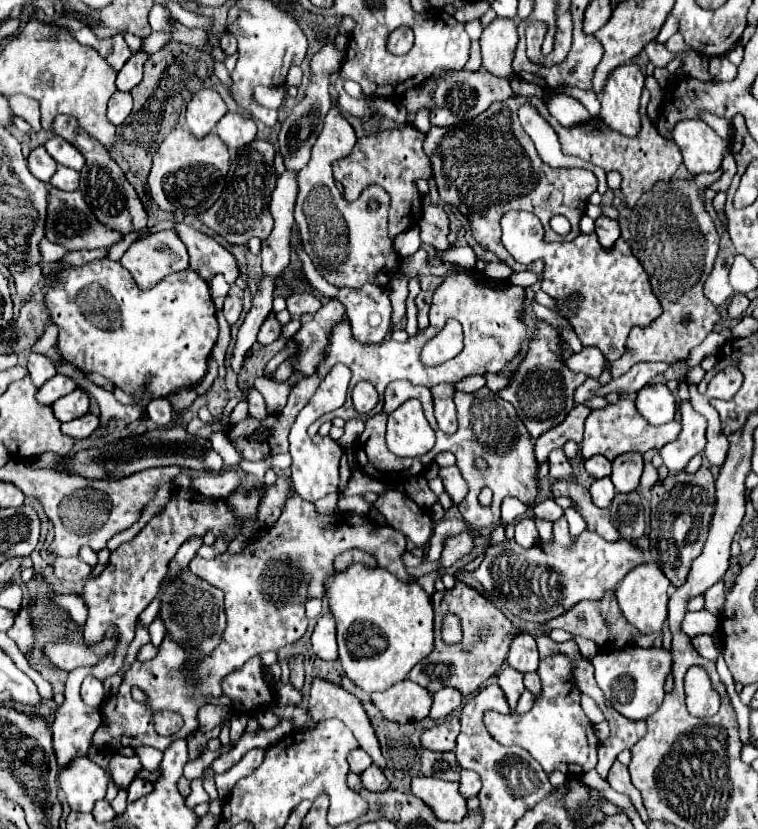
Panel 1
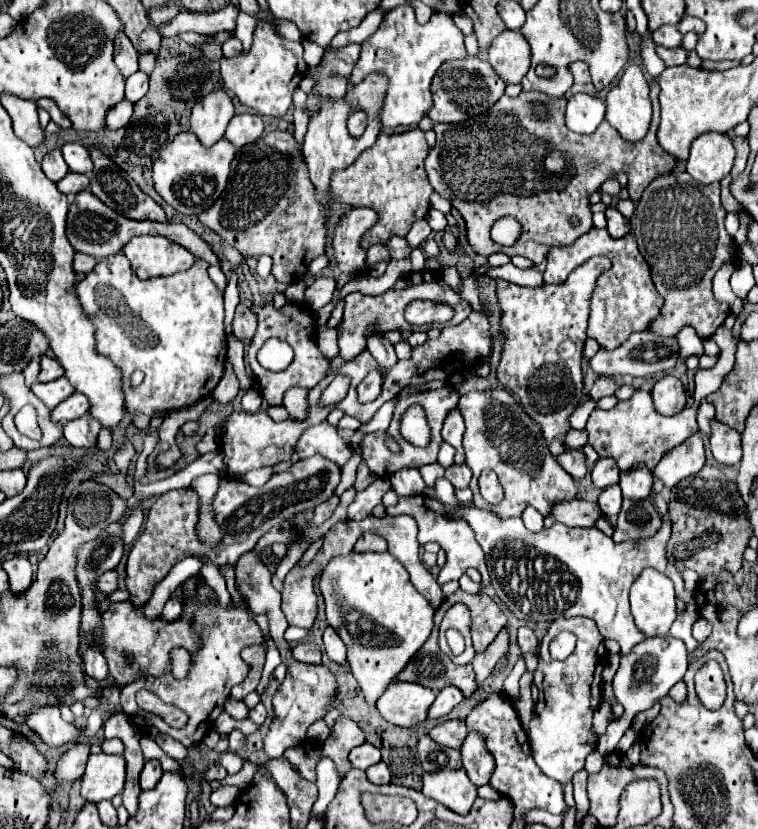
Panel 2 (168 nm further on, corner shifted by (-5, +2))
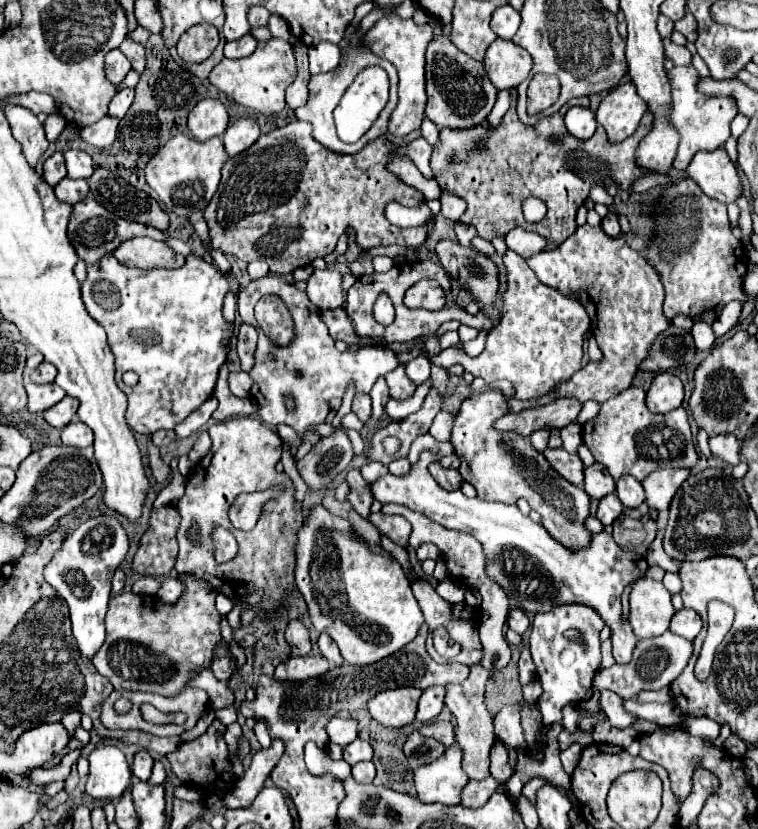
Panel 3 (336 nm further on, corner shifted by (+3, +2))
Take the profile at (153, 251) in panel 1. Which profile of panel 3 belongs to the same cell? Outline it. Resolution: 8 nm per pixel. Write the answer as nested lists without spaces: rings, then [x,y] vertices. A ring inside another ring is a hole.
[[[152,238],[126,240],[114,250],[114,256],[120,264],[132,268],[180,268],[184,264],[182,254]]]

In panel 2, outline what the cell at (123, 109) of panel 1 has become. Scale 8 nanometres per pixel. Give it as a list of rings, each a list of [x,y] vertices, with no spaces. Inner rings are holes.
[[[122,100],[116,106],[112,106],[112,110],[108,110],[108,114],[106,114],[106,128],[118,130],[118,128],[126,126],[132,116],[132,106],[134,104],[128,100]]]

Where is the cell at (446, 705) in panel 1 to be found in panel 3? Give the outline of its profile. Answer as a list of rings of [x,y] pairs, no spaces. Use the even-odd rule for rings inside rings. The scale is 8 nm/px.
[[[434,686],[422,692],[420,700],[418,700],[418,712],[416,712],[416,720],[418,722],[428,722],[432,718],[436,718],[442,708],[444,708],[444,686]]]

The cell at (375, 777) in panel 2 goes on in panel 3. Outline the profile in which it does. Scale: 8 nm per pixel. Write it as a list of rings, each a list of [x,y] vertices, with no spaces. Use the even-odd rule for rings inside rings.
[[[360,762],[356,766],[352,766],[352,776],[356,782],[360,784],[372,784],[374,776],[376,776],[376,770],[374,770],[374,764],[372,762]]]

